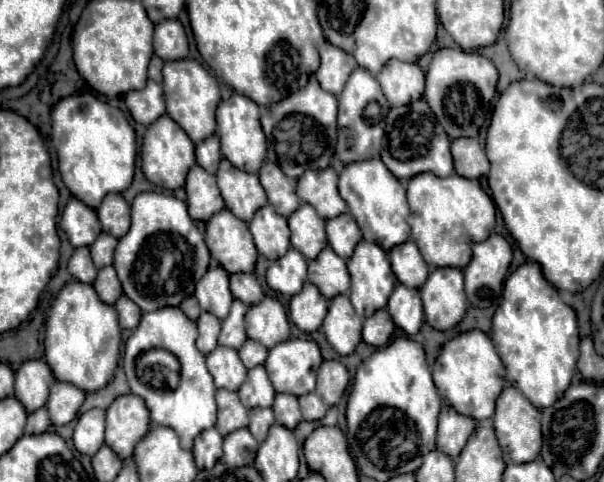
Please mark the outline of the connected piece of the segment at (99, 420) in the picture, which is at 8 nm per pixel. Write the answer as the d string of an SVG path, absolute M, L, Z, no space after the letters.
M93 408L83 412L73 432L75 448L81 454L93 456L95 450L99 450L99 446L103 444L103 430L105 430L105 410Z

